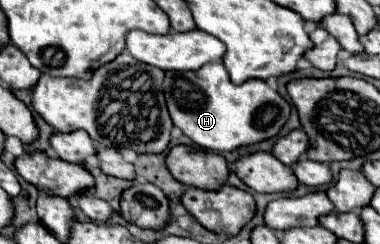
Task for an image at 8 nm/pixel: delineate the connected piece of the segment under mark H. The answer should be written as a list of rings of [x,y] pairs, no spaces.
[[[221,62],[207,64],[199,72],[167,72],[163,90],[173,124],[199,148],[213,152],[233,152],[275,138],[291,116],[291,106],[263,80],[235,86]]]

